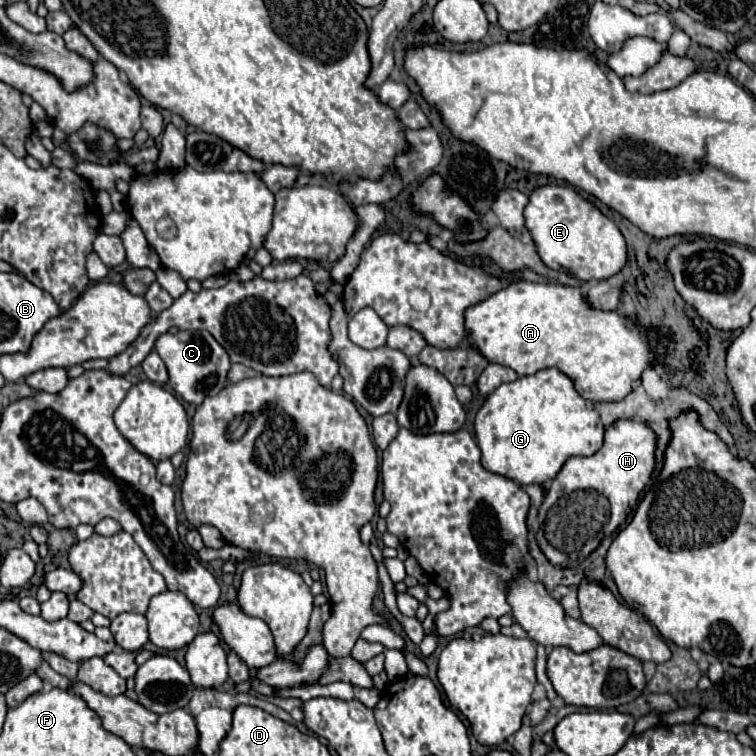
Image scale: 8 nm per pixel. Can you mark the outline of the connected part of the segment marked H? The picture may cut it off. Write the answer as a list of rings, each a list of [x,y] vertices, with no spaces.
[[[616,420],[612,426],[606,428],[604,446],[588,456],[588,458],[570,458],[558,472],[558,476],[552,480],[550,490],[546,492],[544,504],[540,506],[540,530],[538,530],[538,544],[542,552],[548,556],[548,560],[554,566],[560,568],[572,568],[578,562],[582,562],[590,552],[598,548],[604,536],[610,536],[632,512],[632,508],[638,504],[638,498],[646,484],[650,482],[654,470],[656,470],[656,448],[658,448],[658,436],[654,436],[654,430],[648,424],[636,422],[636,420]]]

